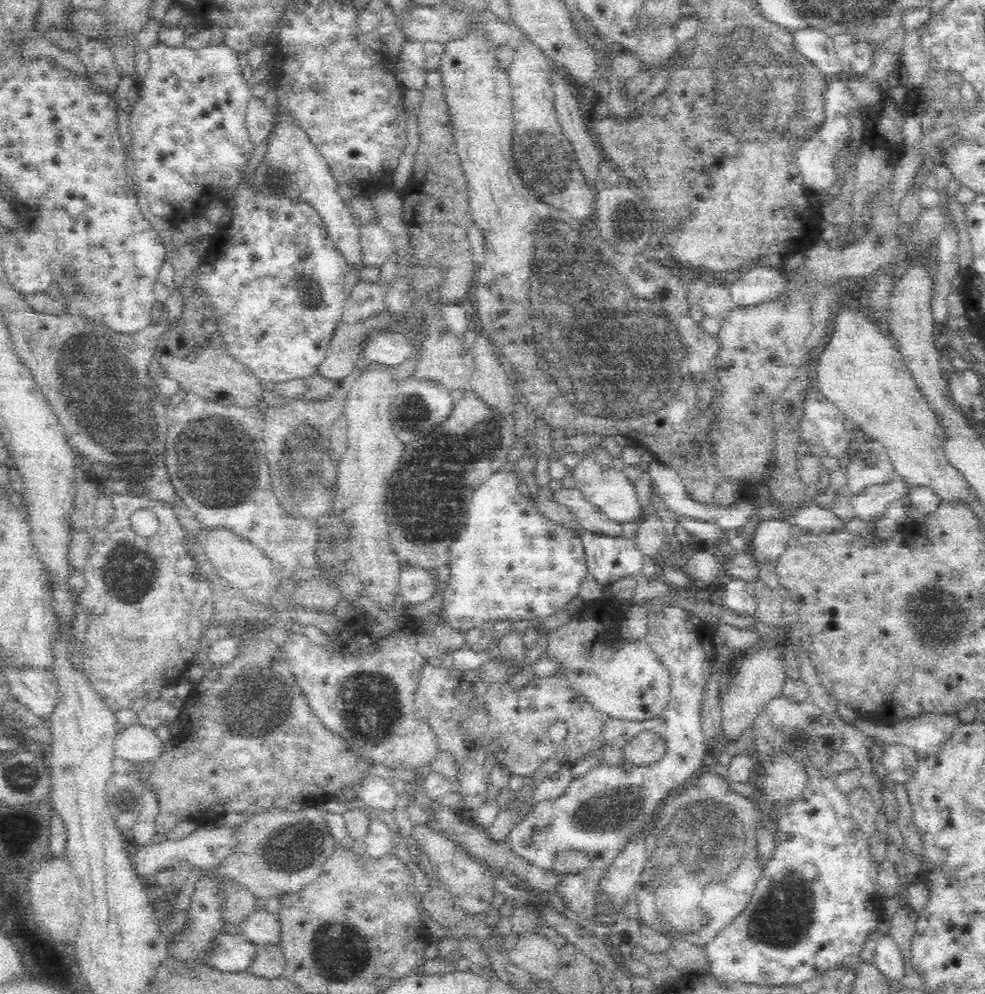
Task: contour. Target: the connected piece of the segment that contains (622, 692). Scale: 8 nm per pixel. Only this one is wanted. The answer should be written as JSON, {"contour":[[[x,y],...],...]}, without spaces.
{"contour":[[[603,594],[601,596],[601,598],[586,603],[586,606],[582,608],[578,614],[571,616],[566,624],[560,624],[560,626],[556,626],[556,628],[546,630],[542,643],[538,646],[538,656],[544,656],[544,658],[552,658],[552,660],[554,660],[556,668],[554,668],[552,675],[560,675],[560,677],[564,679],[564,683],[566,683],[566,685],[570,687],[570,690],[572,690],[573,698],[576,700],[576,703],[580,703],[580,705],[588,705],[594,712],[605,714],[608,718],[614,717],[617,719],[628,719],[633,721],[643,721],[653,718],[659,714],[664,706],[666,706],[671,697],[671,678],[669,677],[668,668],[664,665],[659,652],[656,652],[656,649],[652,646],[652,643],[647,639],[645,634],[631,634],[631,632],[627,630],[628,626],[625,626],[624,623],[626,613],[614,603],[612,596],[608,598],[604,597]]]}

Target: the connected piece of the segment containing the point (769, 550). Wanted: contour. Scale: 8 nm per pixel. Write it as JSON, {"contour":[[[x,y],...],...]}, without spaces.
{"contour":[[[784,518],[763,519],[752,528],[752,536],[748,541],[750,551],[759,560],[775,562],[788,550],[794,530],[795,528]]]}

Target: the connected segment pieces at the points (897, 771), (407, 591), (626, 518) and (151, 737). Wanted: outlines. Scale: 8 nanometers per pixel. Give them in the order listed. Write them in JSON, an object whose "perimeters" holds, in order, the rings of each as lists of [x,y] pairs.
{"perimeters":[[[[884,743],[880,762],[884,764],[892,780],[904,781],[912,774],[912,768],[916,764],[916,754],[901,744]]],[[[405,564],[398,572],[398,592],[410,603],[420,603],[432,596],[436,585],[434,574],[422,567]]],[[[588,454],[583,462],[575,468],[574,474],[576,486],[584,495],[584,499],[606,518],[622,525],[638,521],[645,515],[634,492],[635,487],[631,482],[622,472],[615,471],[611,467],[604,467],[594,454]]],[[[136,723],[119,730],[112,748],[118,765],[126,766],[158,756],[161,742],[153,727]]]]}

